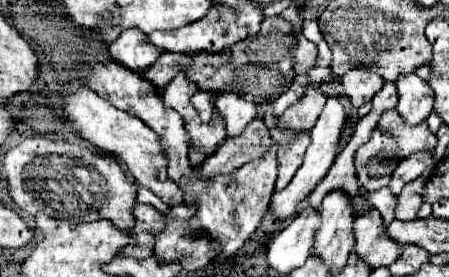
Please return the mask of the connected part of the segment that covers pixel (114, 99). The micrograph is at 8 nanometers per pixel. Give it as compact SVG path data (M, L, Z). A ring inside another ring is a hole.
M98 64L94 66L92 72L88 72L88 86L108 100L112 106L134 114L140 118L148 128L152 128L160 136L160 144L168 156L168 176L184 190L186 200L184 202L194 202L198 204L198 210L192 220L192 230L206 234L218 248L220 254L216 260L224 260L232 256L236 250L244 246L244 242L254 234L258 228L262 216L268 212L268 204L274 192L276 184L276 174L278 174L278 160L276 160L276 144L272 144L270 156L264 160L254 160L250 164L244 164L242 168L230 172L230 174L218 174L204 178L200 174L198 166L190 164L188 150L190 150L190 136L184 128L182 116L178 116L176 110L166 108L162 102L160 92L146 82L140 74L126 70L120 64Z

